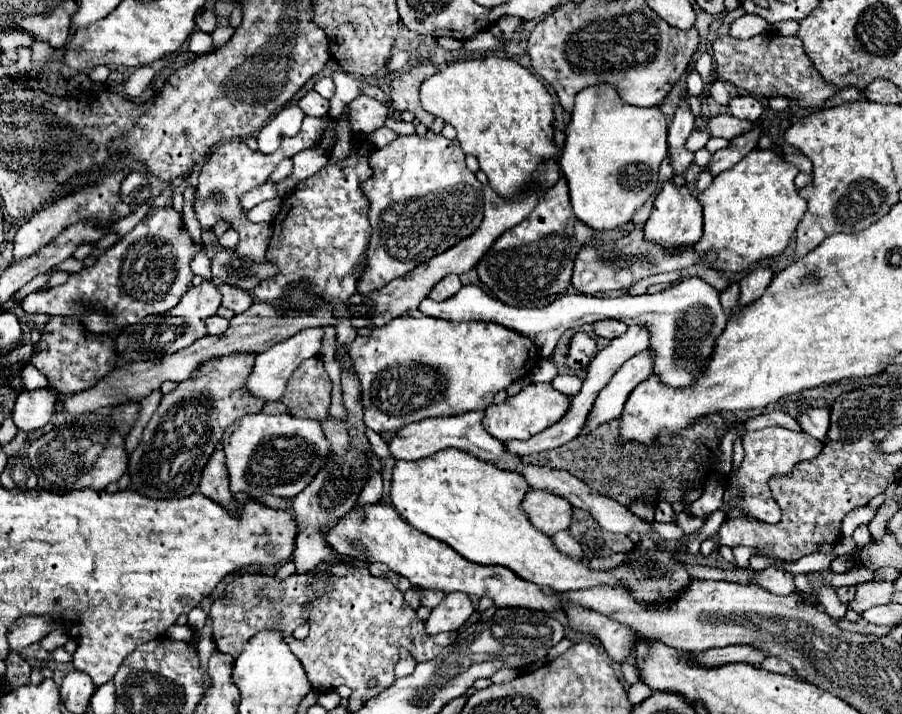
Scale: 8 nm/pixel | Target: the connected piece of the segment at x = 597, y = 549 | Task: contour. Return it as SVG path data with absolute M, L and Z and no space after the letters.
M572 508L570 532L572 532L574 540L582 546L582 550L588 558L610 556L616 552L632 552L636 548L636 544L628 536L618 536L618 534L600 530L600 526L596 526L596 520L592 518L592 514L588 514L586 510L580 510L580 508Z

